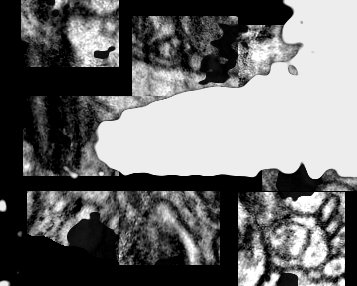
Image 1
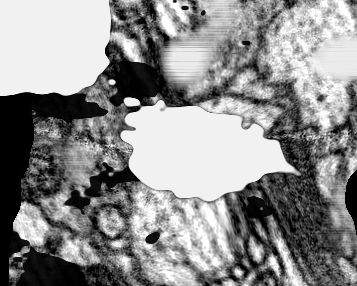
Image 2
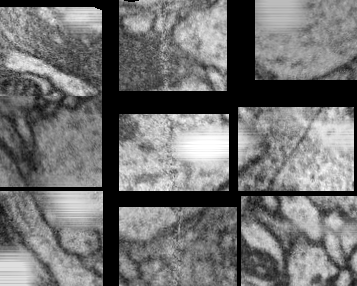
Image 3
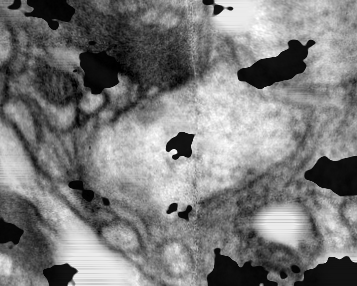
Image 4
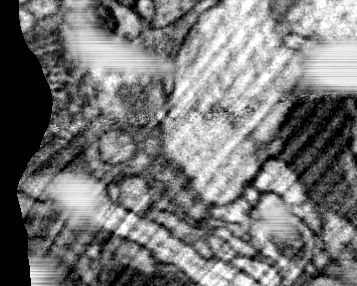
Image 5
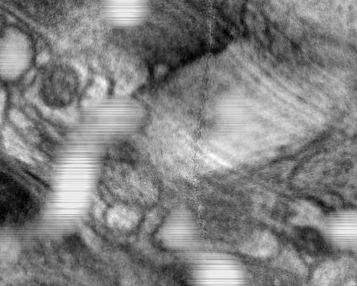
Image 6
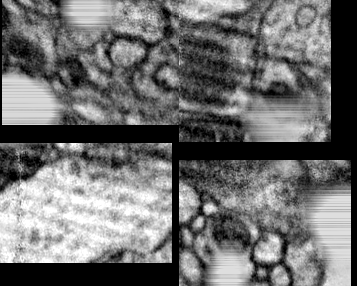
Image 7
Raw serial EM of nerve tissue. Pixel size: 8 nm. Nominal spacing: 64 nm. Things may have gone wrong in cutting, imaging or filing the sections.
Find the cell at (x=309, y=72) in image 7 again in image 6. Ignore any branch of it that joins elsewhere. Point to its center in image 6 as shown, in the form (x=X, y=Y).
(x=332, y=202)

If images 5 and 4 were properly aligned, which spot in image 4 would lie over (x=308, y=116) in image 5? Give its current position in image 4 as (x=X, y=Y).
(x=175, y=63)

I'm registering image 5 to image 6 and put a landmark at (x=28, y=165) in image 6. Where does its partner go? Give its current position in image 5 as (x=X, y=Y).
(x=201, y=277)

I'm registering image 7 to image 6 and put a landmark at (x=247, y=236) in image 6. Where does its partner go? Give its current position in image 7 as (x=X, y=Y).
(x=219, y=94)

